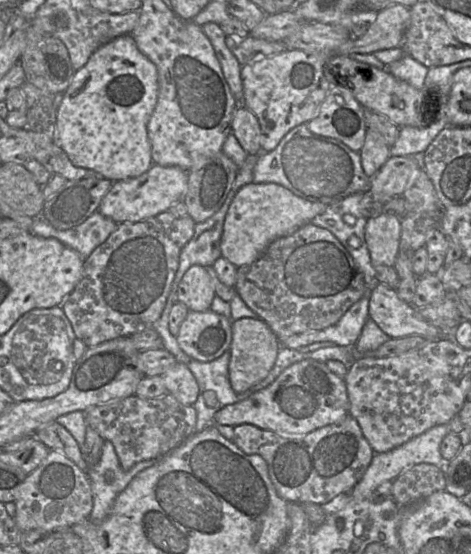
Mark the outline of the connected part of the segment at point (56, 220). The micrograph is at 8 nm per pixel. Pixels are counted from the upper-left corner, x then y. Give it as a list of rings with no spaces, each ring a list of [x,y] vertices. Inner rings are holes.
[[[103,177],[67,181],[55,194],[45,199],[40,216],[57,230],[68,230],[76,227],[98,211],[102,199],[112,184],[112,181]]]

